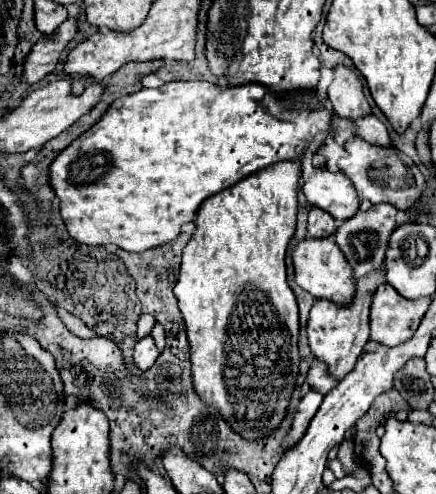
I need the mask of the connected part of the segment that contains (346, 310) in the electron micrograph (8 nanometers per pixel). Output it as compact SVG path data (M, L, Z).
M385 264L379 270L373 270L371 274L357 280L357 294L349 304L335 304L331 300L317 300L309 312L307 320L307 338L309 348L315 358L327 364L327 372L343 380L355 366L359 354L363 352L363 346L369 340L369 306L373 300L373 294L377 286L385 284Z

